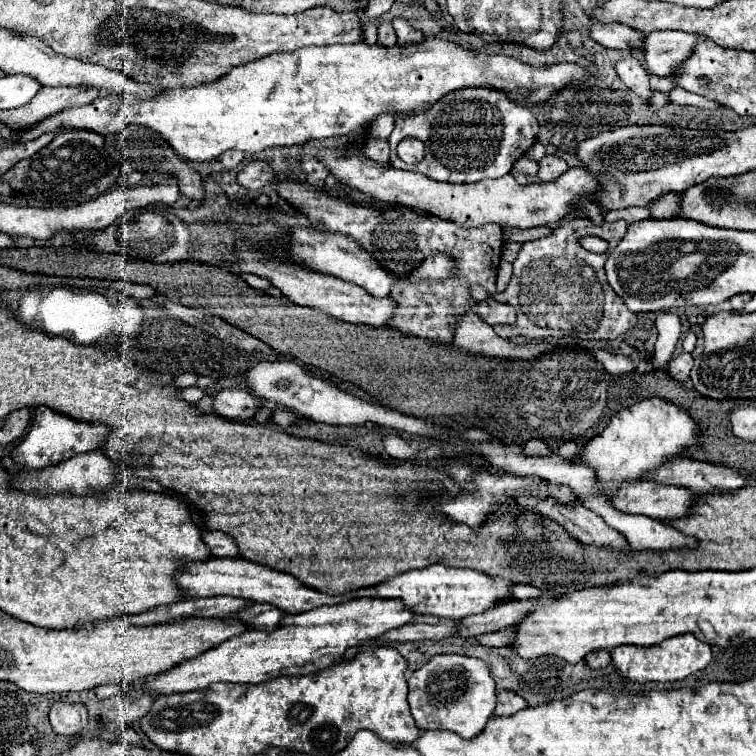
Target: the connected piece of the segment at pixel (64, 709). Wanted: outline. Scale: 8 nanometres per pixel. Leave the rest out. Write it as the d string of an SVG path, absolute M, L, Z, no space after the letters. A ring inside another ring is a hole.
M54 703L48 717L58 735L76 735L88 723L88 711L80 703Z

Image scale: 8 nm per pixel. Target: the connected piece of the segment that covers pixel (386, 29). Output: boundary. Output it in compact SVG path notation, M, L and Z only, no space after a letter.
M380 23L378 27L378 45L392 47L396 43L396 33L392 29L392 23Z

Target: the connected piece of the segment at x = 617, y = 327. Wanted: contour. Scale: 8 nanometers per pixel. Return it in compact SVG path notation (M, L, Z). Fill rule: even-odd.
M570 219L566 225L560 225L552 231L550 237L538 239L538 241L526 241L522 245L522 251L518 253L516 261L514 261L514 273L512 273L512 281L508 283L504 293L494 293L494 299L504 301L514 305L518 311L518 321L512 327L494 327L494 331L500 337L516 337L516 335L524 335L530 339L546 339L546 337L566 337L566 335L582 335L582 337L590 337L590 339L616 339L622 333L628 333L634 325L636 325L636 315L630 313L626 309L626 305L622 303L620 297L616 297L616 293L612 291L612 287L606 281L606 273L604 273L604 263L608 253L596 255L586 251L580 245L582 237L600 237L608 243L618 243L624 233L628 229L626 221L612 221L612 223L600 223L600 225L592 225L592 221L588 219Z

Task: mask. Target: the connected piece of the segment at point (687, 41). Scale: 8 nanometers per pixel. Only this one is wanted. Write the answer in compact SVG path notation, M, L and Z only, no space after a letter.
M652 31L644 35L644 59L654 75L670 75L672 67L692 55L696 35L684 31Z

